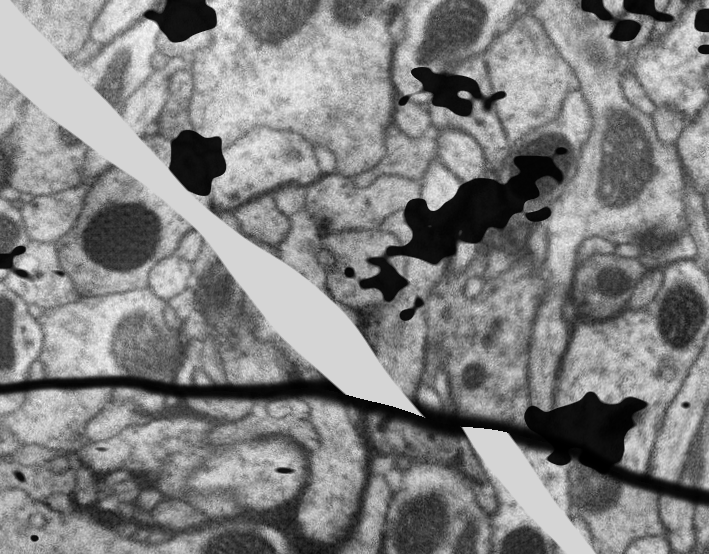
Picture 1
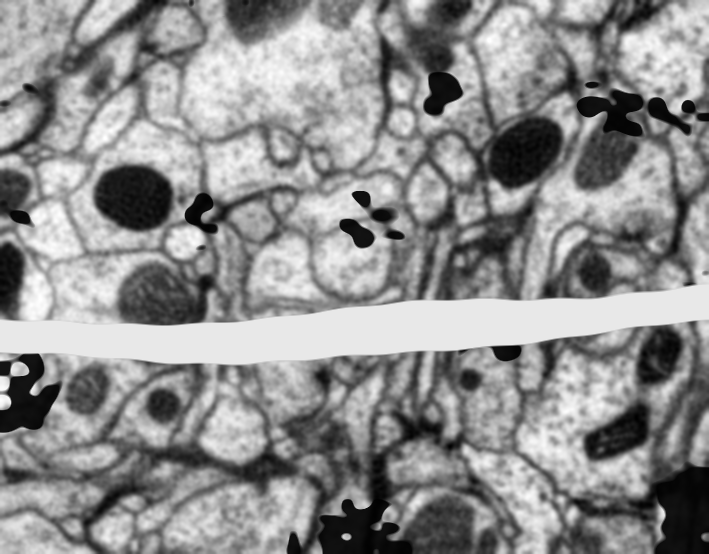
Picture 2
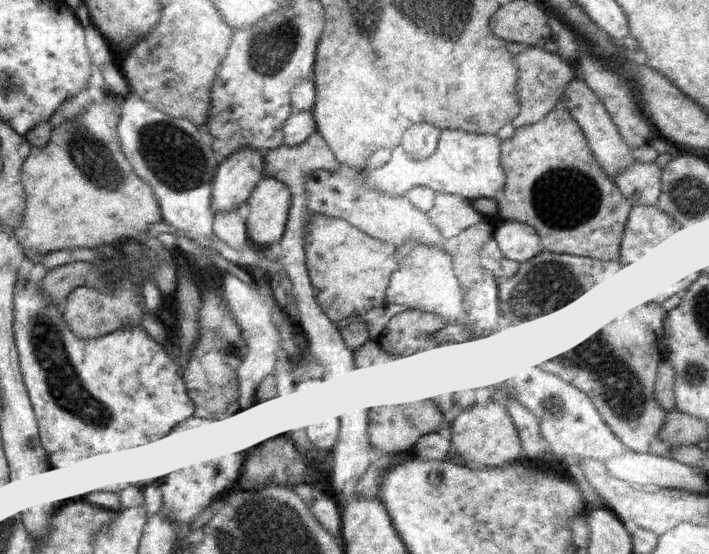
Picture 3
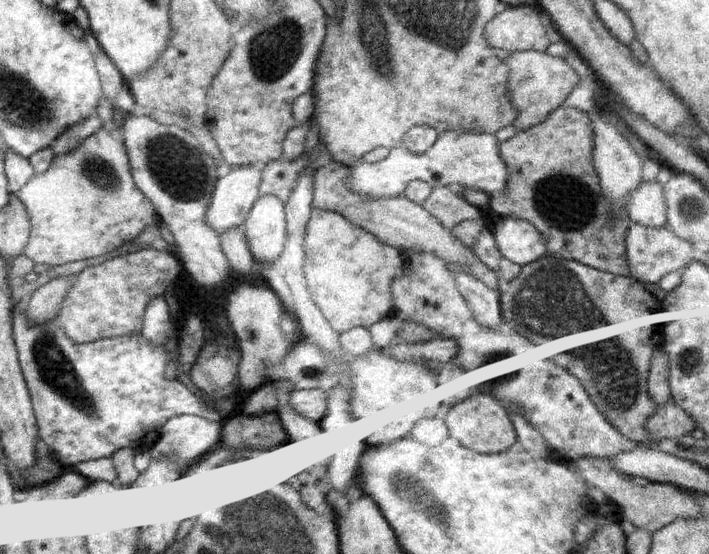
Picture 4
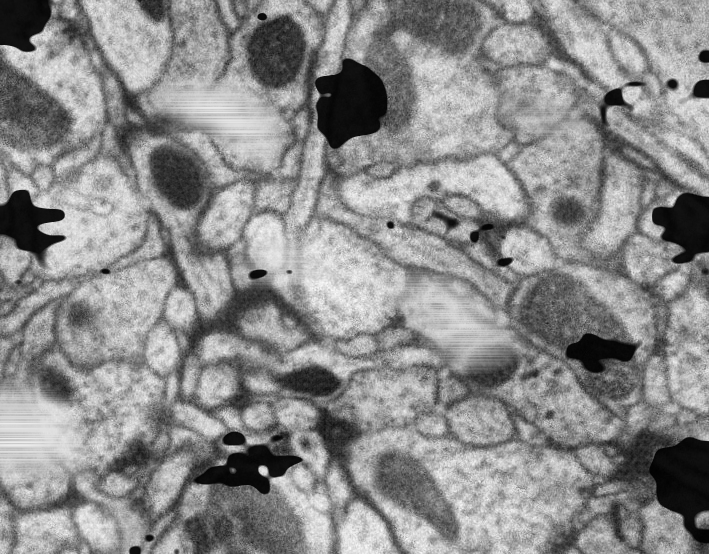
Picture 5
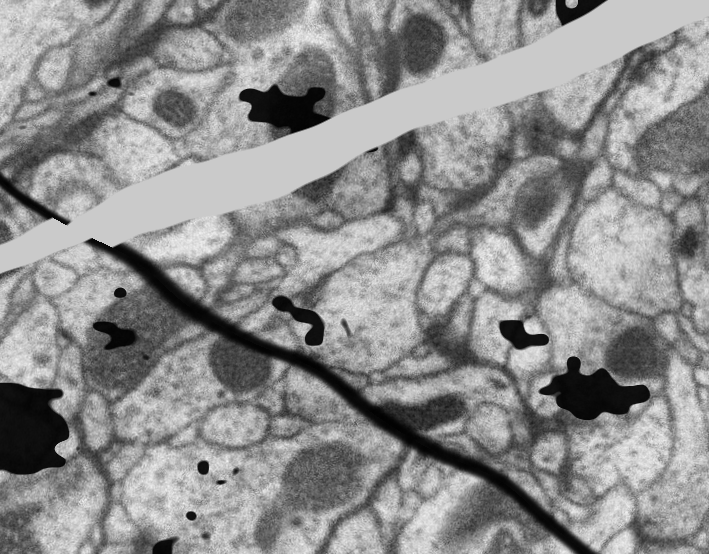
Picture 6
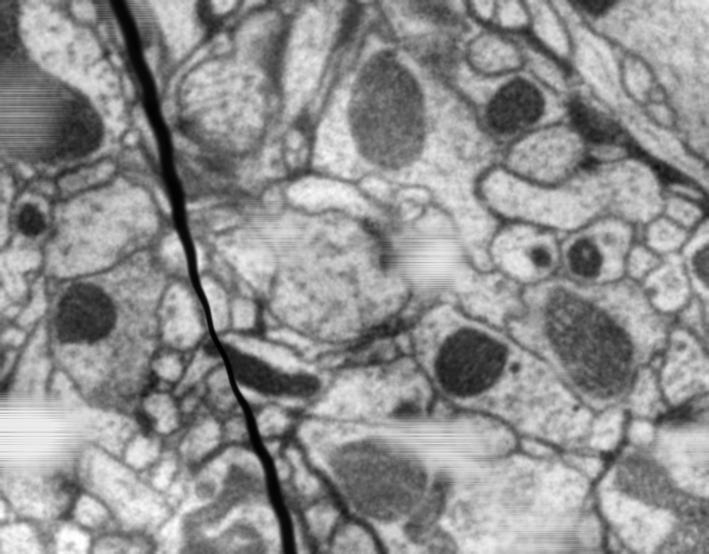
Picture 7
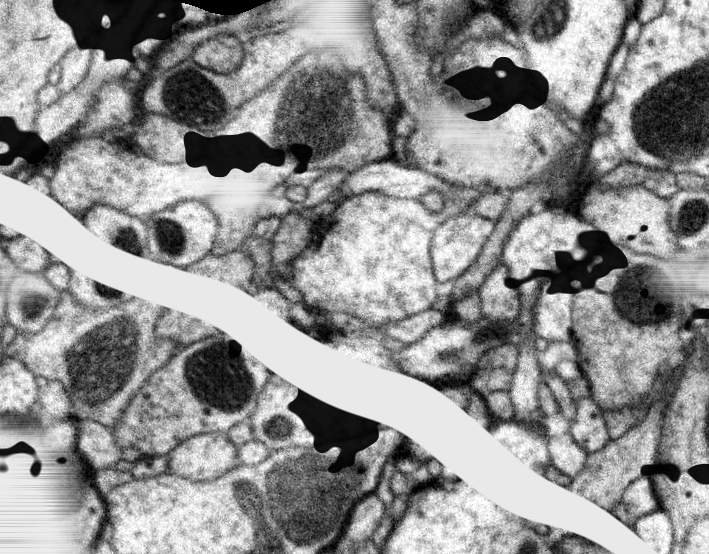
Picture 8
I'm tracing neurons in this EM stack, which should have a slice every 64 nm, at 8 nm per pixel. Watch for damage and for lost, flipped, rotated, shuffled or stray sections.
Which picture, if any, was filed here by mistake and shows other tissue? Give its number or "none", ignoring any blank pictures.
none

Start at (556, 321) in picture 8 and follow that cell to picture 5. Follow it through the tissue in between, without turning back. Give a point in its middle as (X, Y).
(181, 311)

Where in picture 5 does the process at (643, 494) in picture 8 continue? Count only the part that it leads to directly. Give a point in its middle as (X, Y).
(99, 528)

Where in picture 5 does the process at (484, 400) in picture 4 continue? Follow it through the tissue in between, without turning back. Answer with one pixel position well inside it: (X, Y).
(477, 422)

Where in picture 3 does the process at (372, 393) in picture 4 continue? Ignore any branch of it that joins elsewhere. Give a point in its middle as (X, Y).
(398, 418)

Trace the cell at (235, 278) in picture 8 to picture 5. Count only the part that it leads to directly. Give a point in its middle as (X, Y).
(412, 247)

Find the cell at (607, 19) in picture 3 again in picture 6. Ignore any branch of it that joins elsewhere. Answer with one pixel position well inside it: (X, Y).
(50, 76)

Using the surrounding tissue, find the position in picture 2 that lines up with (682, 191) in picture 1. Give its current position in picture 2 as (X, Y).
(667, 169)

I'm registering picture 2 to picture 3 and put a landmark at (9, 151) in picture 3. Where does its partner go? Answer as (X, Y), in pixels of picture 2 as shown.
(689, 147)

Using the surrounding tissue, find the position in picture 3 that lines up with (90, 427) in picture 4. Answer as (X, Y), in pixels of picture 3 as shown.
(90, 431)

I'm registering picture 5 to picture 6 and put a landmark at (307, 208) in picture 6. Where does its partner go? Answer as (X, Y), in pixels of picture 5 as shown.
(402, 161)

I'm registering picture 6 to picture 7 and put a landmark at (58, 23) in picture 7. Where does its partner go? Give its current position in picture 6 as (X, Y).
(677, 59)

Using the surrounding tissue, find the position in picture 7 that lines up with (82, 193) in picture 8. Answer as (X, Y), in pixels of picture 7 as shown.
(633, 214)

